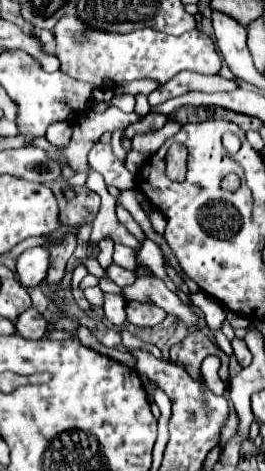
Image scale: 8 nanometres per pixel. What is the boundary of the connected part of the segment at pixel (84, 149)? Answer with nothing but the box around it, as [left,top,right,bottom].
[63,108,137,172]

